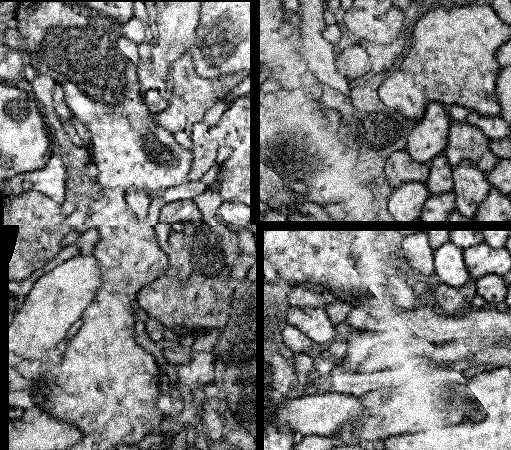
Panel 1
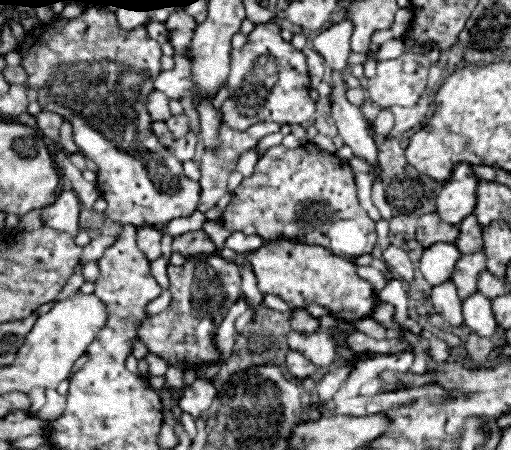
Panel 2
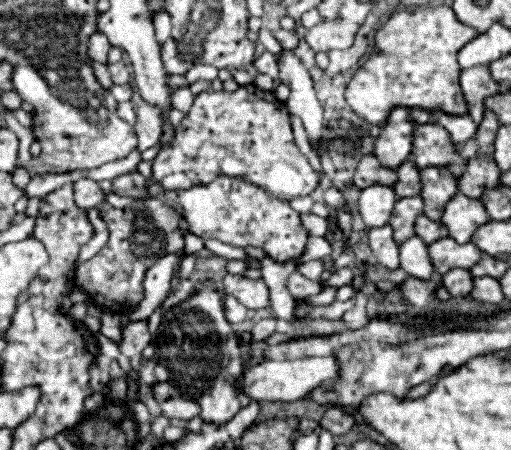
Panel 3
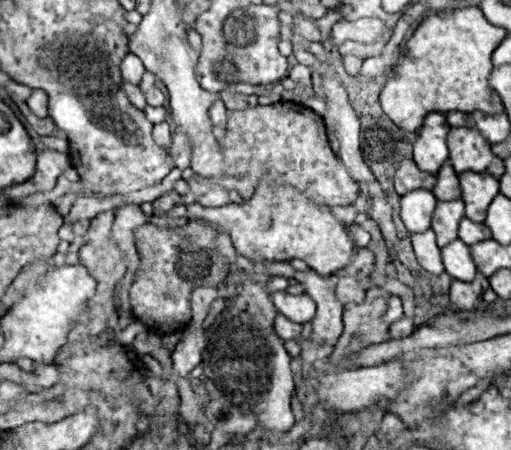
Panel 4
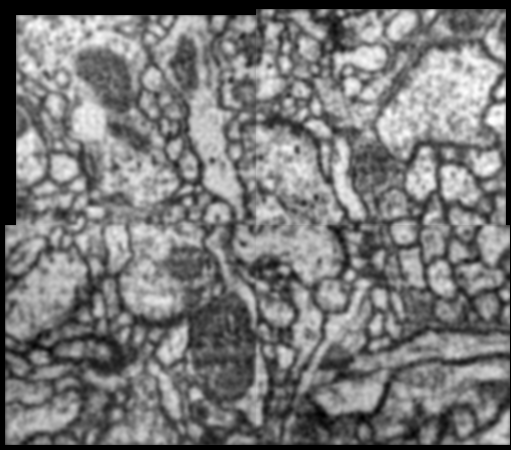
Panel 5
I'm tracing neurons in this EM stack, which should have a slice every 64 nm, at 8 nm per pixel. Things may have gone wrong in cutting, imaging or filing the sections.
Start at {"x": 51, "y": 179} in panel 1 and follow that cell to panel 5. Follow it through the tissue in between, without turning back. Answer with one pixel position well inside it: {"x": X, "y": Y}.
{"x": 63, "y": 167}

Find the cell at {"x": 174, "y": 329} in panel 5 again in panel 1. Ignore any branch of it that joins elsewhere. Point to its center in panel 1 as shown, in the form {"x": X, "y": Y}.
{"x": 198, "y": 371}

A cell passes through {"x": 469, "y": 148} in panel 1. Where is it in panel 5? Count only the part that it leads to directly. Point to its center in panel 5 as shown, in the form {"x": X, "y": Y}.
{"x": 458, "y": 185}

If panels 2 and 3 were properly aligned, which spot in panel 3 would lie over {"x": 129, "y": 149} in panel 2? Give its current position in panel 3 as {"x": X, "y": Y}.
{"x": 68, "y": 92}

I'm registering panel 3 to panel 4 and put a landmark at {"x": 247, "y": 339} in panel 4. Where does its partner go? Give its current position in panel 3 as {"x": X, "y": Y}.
{"x": 197, "y": 322}

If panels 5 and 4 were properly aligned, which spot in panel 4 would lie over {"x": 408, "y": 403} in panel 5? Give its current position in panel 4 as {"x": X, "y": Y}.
{"x": 435, "y": 386}

